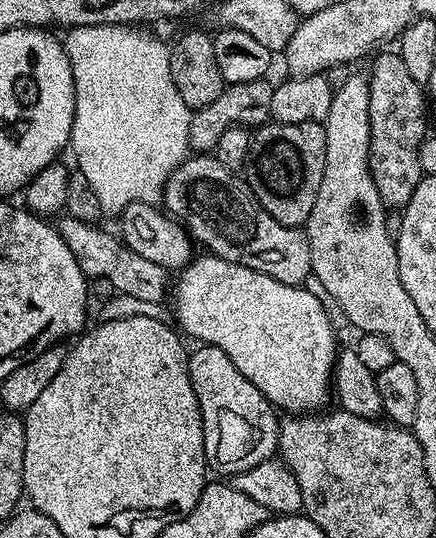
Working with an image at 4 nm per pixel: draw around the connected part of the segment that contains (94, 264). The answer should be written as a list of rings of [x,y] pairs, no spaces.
[[[70,217],[60,218],[59,221],[60,223],[57,223],[58,233],[65,241],[65,245],[69,245],[69,253],[77,257],[77,265],[81,265],[83,274],[88,280],[104,279],[112,287],[112,292],[137,297],[138,300],[163,303],[166,295],[168,298],[168,268],[157,265],[157,261],[149,261],[141,257],[141,253],[133,253],[133,249],[129,249],[118,234],[110,235],[109,232],[102,231],[102,226],[77,221]]]

